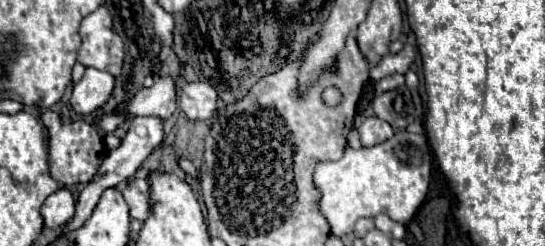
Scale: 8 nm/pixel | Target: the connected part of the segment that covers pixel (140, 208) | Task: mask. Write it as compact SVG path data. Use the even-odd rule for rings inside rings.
M141 178L127 180L123 188L123 198L131 210L131 218L147 220L149 216L149 186Z

